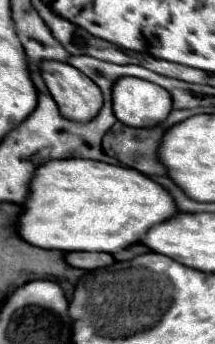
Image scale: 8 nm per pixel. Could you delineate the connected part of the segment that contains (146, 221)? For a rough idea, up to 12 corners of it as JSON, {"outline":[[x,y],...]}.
{"outline":[[41,165],[19,235],[119,253],[179,213],[147,175]]}

